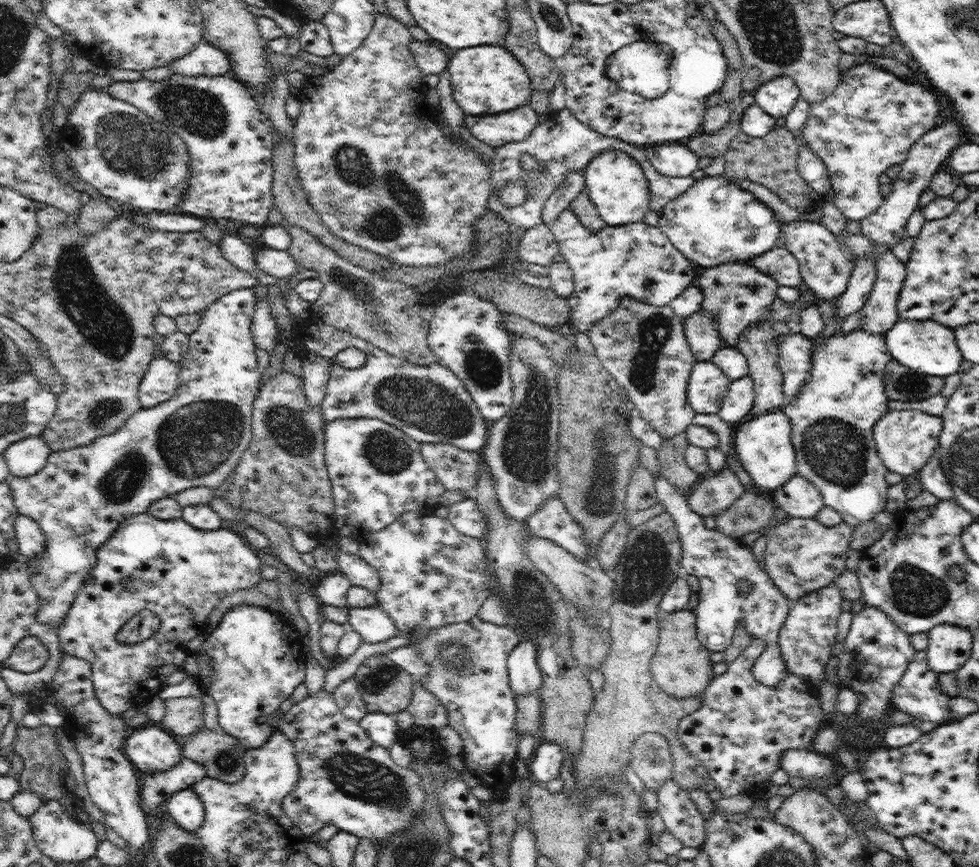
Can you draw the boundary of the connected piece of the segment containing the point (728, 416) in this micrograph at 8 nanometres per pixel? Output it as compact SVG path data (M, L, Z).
M747 375L745 378L731 382L726 395L722 397L718 416L726 423L738 425L750 417L754 401L753 381Z

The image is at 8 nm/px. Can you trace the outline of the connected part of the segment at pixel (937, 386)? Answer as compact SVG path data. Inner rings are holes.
M892 359L885 369L885 391L889 400L926 400L942 391L945 380L916 373Z

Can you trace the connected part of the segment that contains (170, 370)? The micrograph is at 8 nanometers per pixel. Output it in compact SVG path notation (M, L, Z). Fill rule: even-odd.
M154 356L140 382L138 398L142 408L152 408L174 398L180 384L179 364Z

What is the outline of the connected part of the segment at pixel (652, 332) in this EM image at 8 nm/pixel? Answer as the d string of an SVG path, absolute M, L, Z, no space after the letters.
M622 298L611 314L592 324L585 334L594 346L602 368L626 392L648 424L662 437L672 438L687 430L697 413L688 402L687 387L698 360L686 340L683 320L669 305L653 306Z

